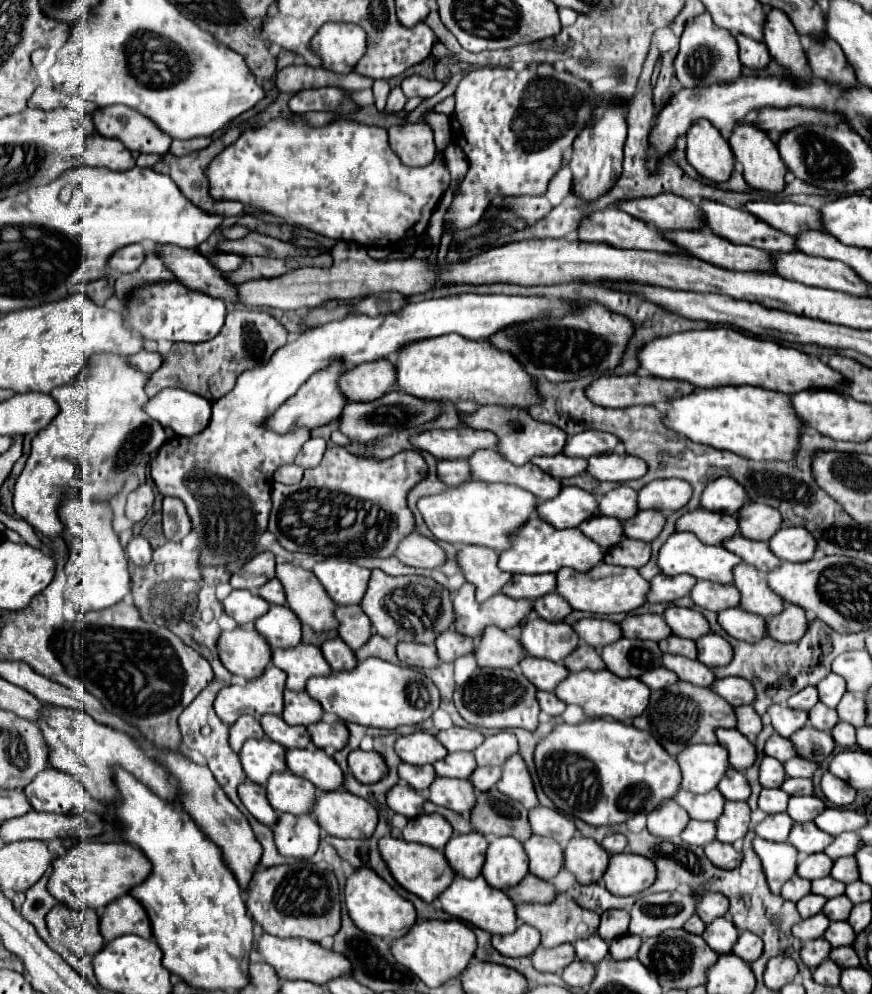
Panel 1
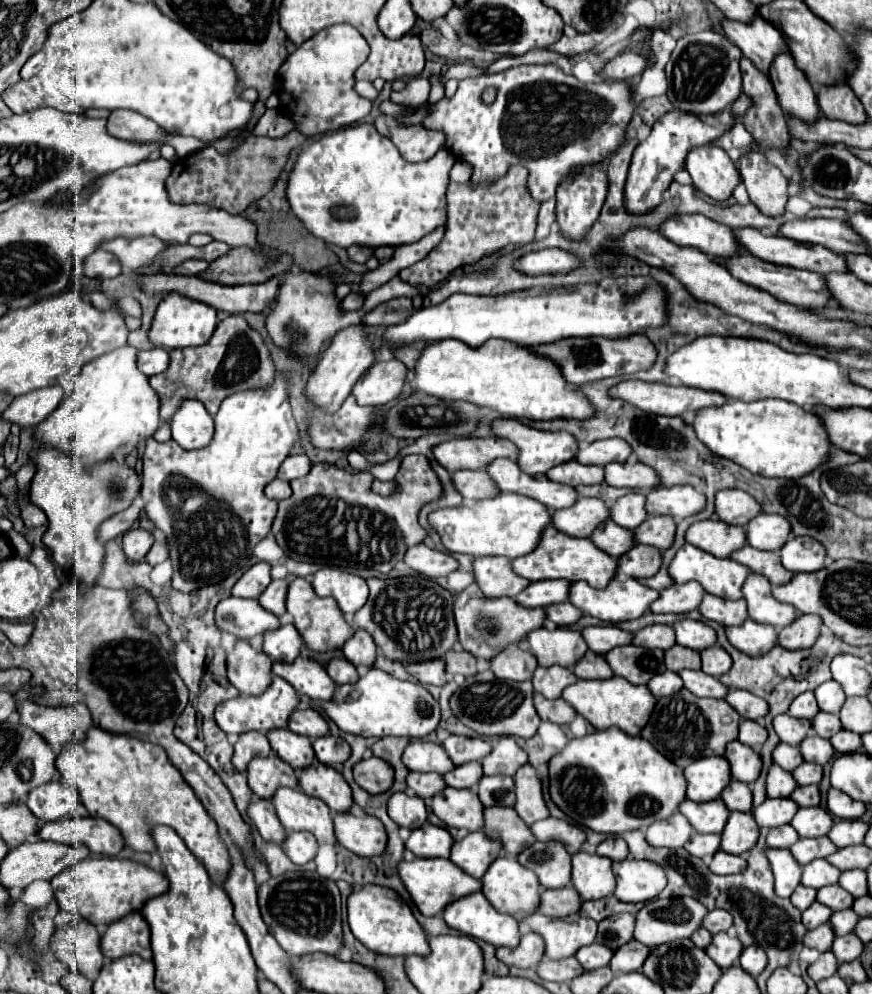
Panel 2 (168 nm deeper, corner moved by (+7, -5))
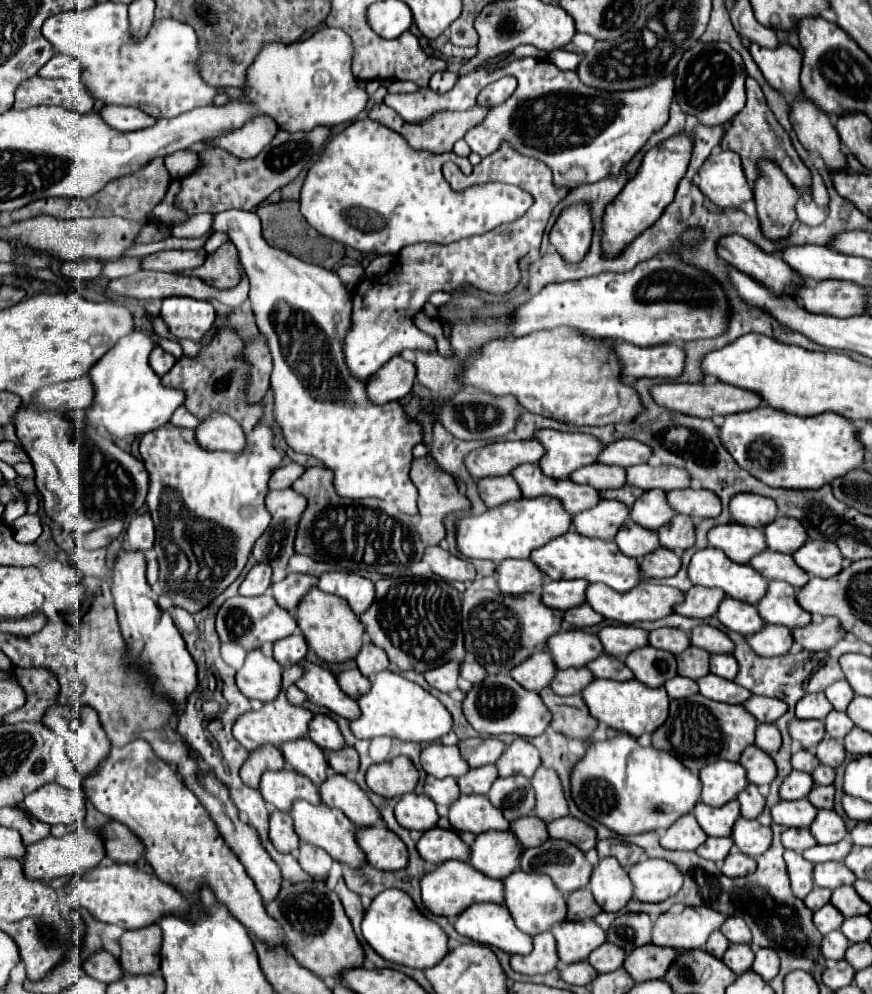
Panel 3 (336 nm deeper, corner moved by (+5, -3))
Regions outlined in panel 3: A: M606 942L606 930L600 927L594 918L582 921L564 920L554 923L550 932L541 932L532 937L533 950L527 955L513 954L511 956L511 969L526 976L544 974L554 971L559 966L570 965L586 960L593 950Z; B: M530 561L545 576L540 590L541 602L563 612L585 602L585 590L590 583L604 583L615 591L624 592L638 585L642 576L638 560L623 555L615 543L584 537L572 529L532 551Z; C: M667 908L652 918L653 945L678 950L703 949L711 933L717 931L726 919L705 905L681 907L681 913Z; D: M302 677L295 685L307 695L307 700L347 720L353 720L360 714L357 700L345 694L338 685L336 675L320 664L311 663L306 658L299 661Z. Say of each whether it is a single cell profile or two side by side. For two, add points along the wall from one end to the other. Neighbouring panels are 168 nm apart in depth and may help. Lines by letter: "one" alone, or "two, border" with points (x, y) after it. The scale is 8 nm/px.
A: two, border (550, 932), (554, 938), (558, 957), (557, 963), (559, 965)
B: two, border (545, 579), (582, 578), (589, 583)
C: one
D: one

